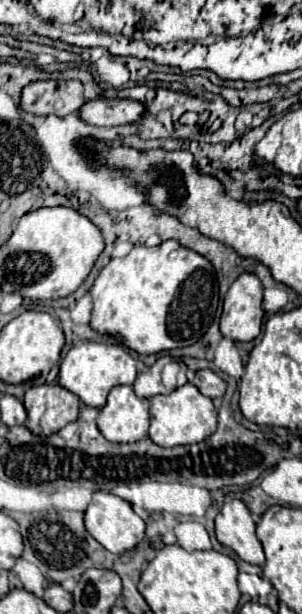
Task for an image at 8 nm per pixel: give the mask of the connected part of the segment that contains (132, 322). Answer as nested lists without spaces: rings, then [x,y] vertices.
[[[168,239],[156,247],[136,245],[126,257],[110,259],[110,263],[98,273],[90,295],[94,303],[90,327],[120,339],[122,345],[140,355],[170,351],[196,343],[214,321],[218,309],[218,281],[212,263],[208,263],[208,259],[204,259],[200,253],[180,247],[174,239]]]

